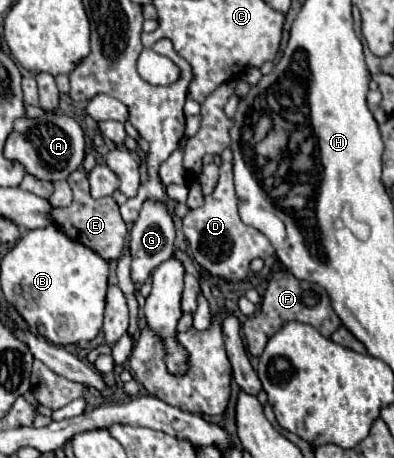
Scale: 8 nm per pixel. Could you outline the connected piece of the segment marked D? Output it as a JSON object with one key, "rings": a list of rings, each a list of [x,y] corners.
{"rings":[[[225,149],[221,153],[221,165],[219,165],[219,183],[211,195],[205,197],[203,207],[191,209],[183,217],[183,231],[189,241],[191,255],[195,261],[205,267],[211,275],[223,277],[223,279],[235,279],[241,281],[249,273],[249,263],[255,257],[267,259],[273,255],[271,241],[257,231],[255,227],[245,225],[239,219],[237,213],[237,197],[233,189],[233,171],[231,171],[231,149]]]}

